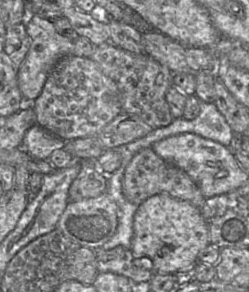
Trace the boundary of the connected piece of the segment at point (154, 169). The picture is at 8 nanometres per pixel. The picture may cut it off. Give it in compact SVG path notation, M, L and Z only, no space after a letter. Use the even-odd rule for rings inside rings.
M144 148L137 152L125 168L122 193L129 202L136 205L140 205L154 195L168 194L173 198L187 201L200 209L206 199L186 172L165 162L151 148Z

